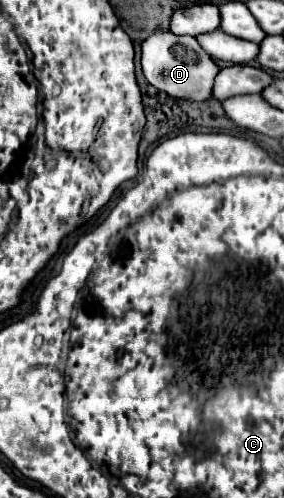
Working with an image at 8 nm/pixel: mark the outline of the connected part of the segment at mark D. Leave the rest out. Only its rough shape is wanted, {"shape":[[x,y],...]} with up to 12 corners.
{"shape":[[153,33],[147,81],[177,99],[207,101],[221,69],[195,37]]}

